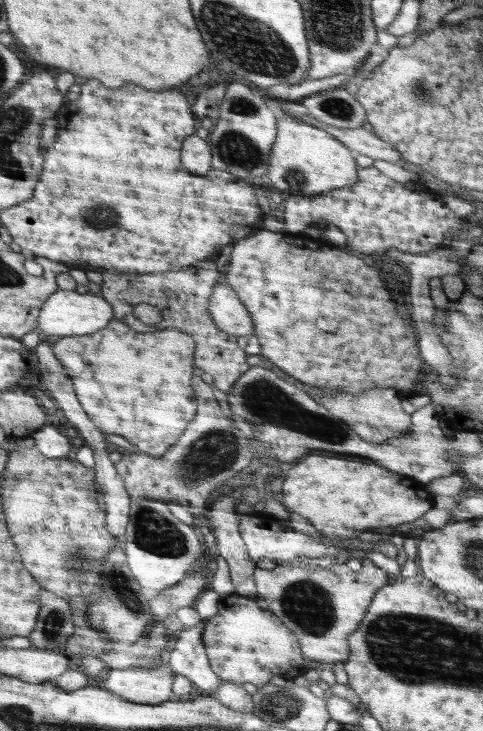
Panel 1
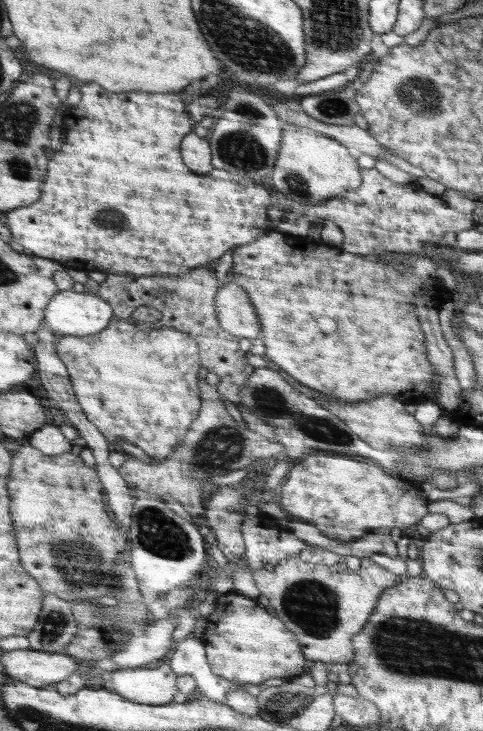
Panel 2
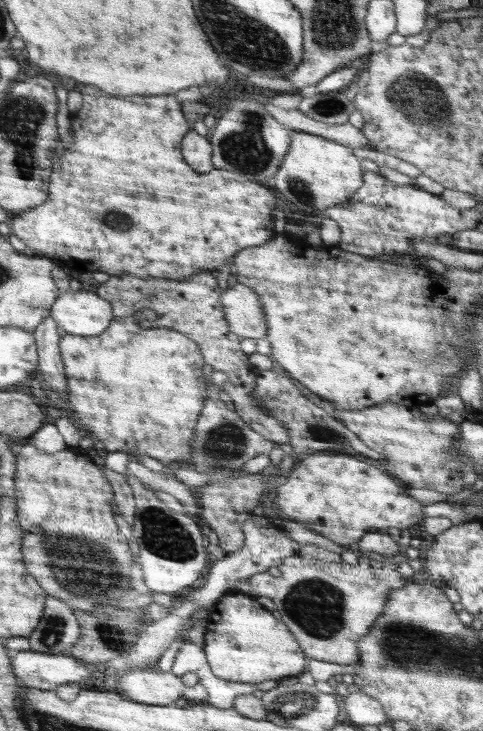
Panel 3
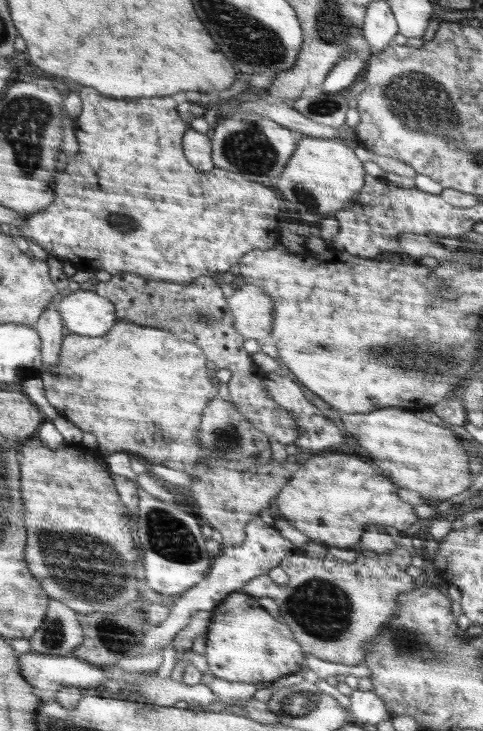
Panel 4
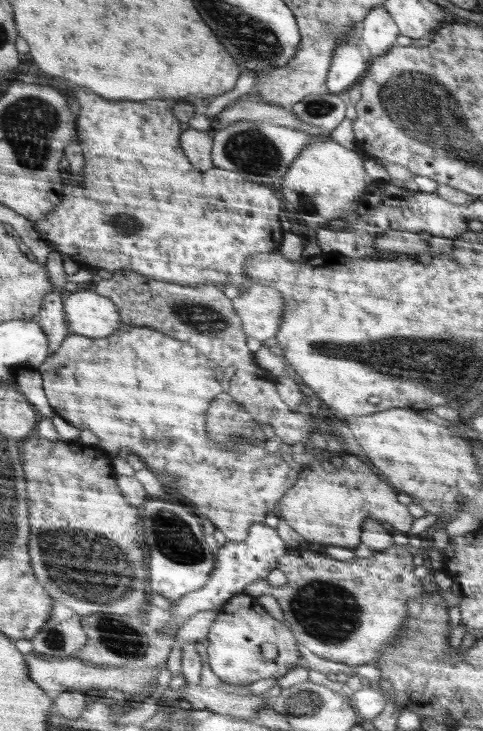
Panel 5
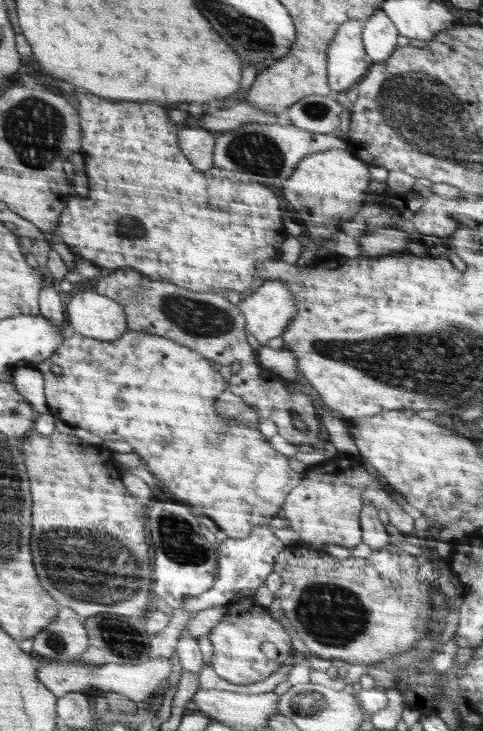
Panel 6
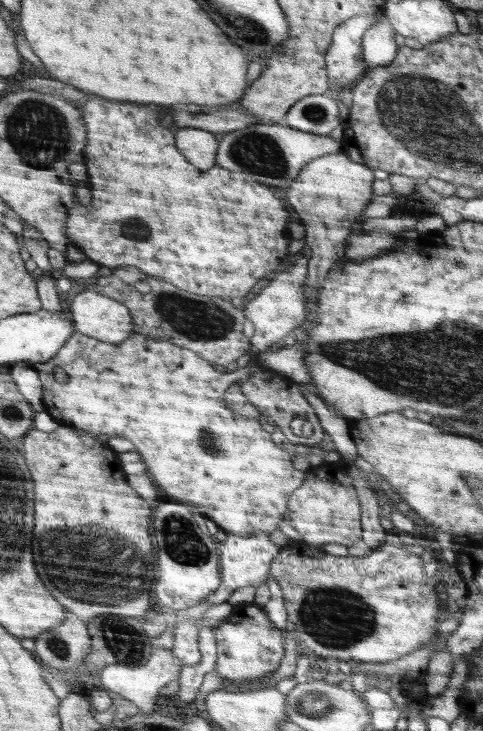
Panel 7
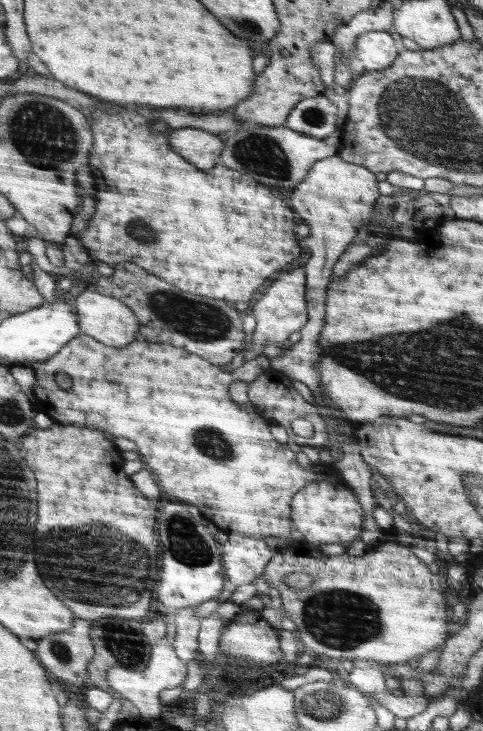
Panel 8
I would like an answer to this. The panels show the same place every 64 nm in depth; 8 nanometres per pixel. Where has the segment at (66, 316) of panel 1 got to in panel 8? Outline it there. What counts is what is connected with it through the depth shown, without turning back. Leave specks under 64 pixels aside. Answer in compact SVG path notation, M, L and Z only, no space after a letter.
M87 290L75 298L73 306L78 314L81 332L99 339L106 346L125 347L132 344L132 341L140 335L137 316L127 304L120 302L118 298L100 294L99 291Z

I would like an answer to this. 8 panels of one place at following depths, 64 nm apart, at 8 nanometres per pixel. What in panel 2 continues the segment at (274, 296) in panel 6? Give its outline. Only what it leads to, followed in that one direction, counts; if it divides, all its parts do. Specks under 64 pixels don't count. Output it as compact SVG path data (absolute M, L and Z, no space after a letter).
M238 284L221 286L217 294L216 307L220 327L231 335L255 339L263 332L255 304L248 298L248 292Z

